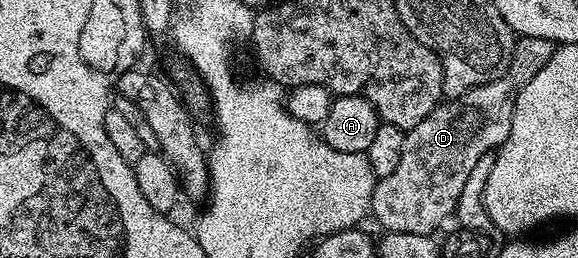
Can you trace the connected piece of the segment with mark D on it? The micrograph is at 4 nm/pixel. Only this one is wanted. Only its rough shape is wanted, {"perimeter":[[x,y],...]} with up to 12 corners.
{"perimeter":[[520,36],[503,77],[406,131],[371,215],[433,235],[479,157],[511,133],[555,44]]}

